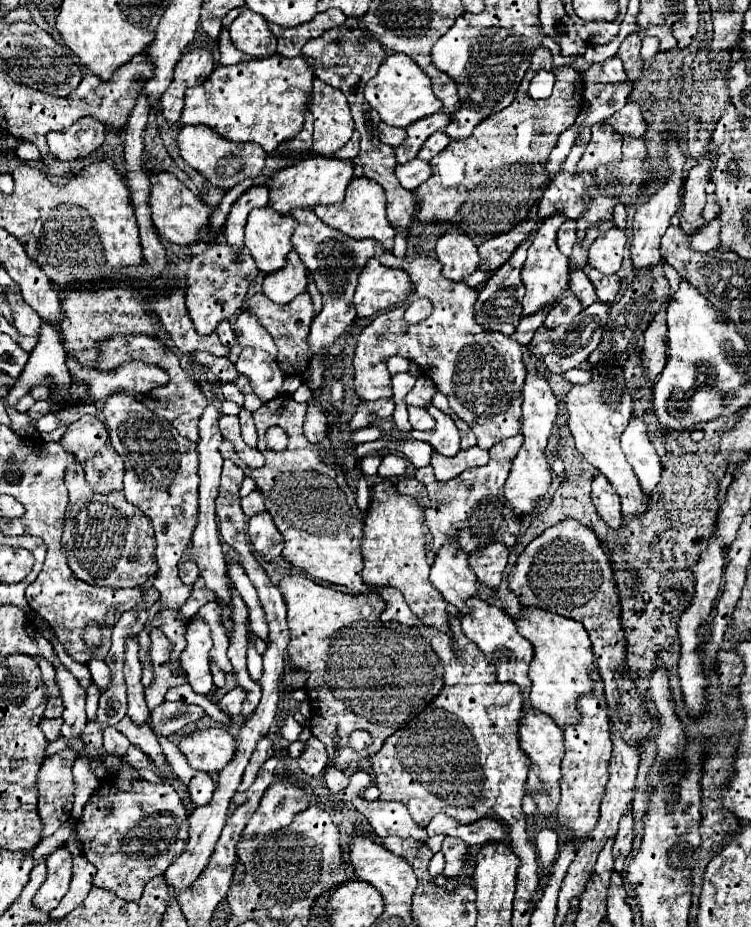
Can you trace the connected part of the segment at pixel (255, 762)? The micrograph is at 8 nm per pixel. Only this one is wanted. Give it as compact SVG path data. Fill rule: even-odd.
M261 737L261 741L257 741L255 745L255 751L253 751L253 757L249 761L249 767L245 769L245 775L243 775L243 781L241 781L241 787L239 791L247 791L249 785L253 783L257 771L261 769L261 765L273 757L273 741L269 737Z

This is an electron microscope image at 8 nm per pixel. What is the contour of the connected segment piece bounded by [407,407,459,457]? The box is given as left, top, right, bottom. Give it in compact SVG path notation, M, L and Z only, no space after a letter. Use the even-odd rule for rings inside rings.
M429 407L431 417L435 419L435 429L431 431L411 431L407 439L417 439L429 443L437 453L445 457L453 457L459 451L459 431L453 423L453 419L445 413L441 413L437 407Z

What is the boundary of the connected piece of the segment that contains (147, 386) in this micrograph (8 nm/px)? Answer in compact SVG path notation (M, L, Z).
M67 361L67 367L73 379L85 379L89 385L89 393L95 395L95 401L105 399L113 391L123 391L129 395L145 395L155 387L163 387L169 383L169 375L151 363L129 361L123 363L123 369L117 371L95 371L85 369L79 363Z

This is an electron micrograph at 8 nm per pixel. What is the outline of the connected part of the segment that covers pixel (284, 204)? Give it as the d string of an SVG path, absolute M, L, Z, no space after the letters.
M329 157L303 159L293 167L279 169L265 183L269 189L269 207L273 207L279 215L289 215L291 209L313 209L315 205L333 205L345 199L347 185L353 179L353 163L339 161Z

